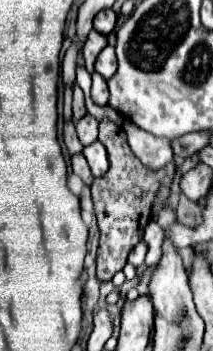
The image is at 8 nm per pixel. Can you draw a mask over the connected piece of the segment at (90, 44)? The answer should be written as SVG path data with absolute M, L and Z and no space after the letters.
M91 30L85 46L83 46L83 58L85 58L85 68L89 74L93 74L93 64L97 54L107 46L107 38L103 34L97 34L97 30Z

